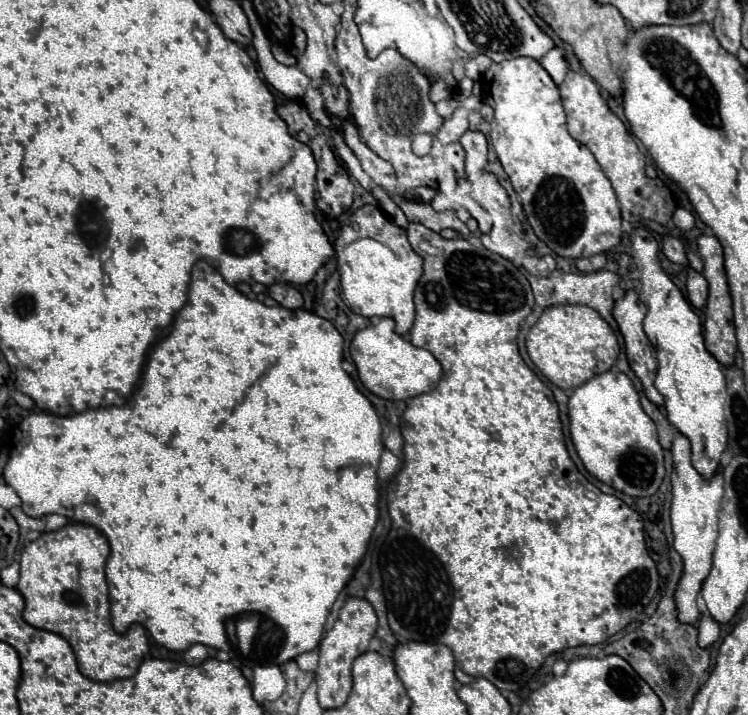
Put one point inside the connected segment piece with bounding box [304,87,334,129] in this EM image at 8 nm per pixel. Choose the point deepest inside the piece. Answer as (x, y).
(314, 101)

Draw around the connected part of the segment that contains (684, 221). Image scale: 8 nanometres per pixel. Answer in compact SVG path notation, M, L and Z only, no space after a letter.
M678 209L678 211L672 215L674 225L676 225L678 229L682 229L682 231L692 229L692 227L694 227L694 217L692 217L692 213L680 213L680 211L682 211L682 209Z

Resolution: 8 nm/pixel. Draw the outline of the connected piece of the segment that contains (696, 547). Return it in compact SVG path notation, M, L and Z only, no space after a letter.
M680 433L674 437L672 457L674 457L674 471L670 475L670 481L672 481L670 519L672 519L672 533L674 533L674 549L682 557L682 577L674 593L676 611L678 611L680 623L696 625L702 615L696 601L698 601L702 583L706 581L712 569L712 549L716 545L716 525L718 525L724 487L722 487L720 473L714 475L710 481L706 481L700 473L696 473L696 469L690 465L690 443Z

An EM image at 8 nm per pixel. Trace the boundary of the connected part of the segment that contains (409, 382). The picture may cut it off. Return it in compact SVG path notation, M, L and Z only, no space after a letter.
M384 317L376 325L358 331L350 343L350 355L356 363L358 377L368 391L391 401L406 400L432 391L440 381L440 363L426 349L414 347L410 341L394 333L394 321Z

